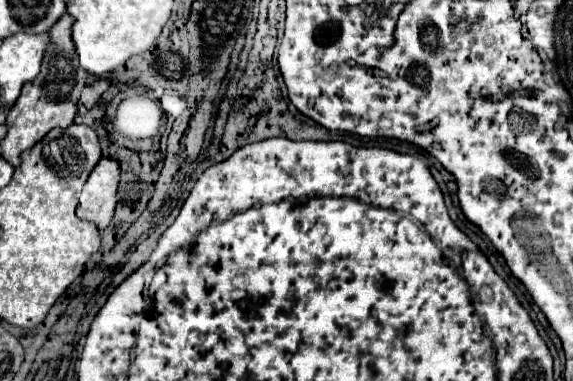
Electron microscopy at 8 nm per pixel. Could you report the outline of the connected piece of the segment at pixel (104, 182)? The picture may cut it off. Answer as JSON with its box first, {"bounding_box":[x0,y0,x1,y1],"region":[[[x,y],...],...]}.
{"bounding_box":[76,158,120,232],"region":[[[100,158],[100,162],[96,164],[96,168],[92,170],[90,178],[84,184],[76,216],[80,220],[96,224],[96,228],[102,232],[114,216],[118,180],[120,180],[118,162],[112,158]]]}

